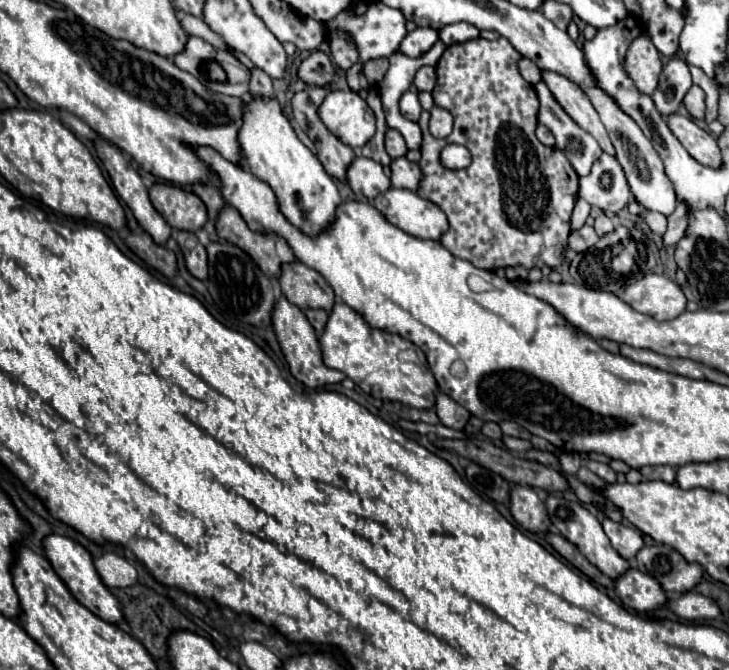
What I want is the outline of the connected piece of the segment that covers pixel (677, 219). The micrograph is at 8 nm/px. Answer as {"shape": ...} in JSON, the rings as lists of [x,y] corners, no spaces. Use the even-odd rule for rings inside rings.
{"shape":[[[679,202],[673,214],[668,217],[667,231],[663,235],[664,246],[676,246],[685,235],[688,226],[689,209],[685,202]]]}

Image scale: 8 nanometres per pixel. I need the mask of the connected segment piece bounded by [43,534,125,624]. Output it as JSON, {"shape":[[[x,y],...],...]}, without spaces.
{"shape":[[[51,534],[43,540],[45,544],[45,554],[53,566],[53,570],[57,572],[57,576],[65,582],[65,586],[69,588],[69,592],[83,604],[87,606],[95,616],[103,618],[105,622],[111,622],[111,624],[119,624],[123,622],[125,614],[123,614],[123,606],[121,602],[113,596],[113,592],[103,584],[103,580],[99,578],[99,574],[95,572],[95,566],[93,566],[93,560],[91,560],[91,554],[75,540],[71,538],[63,538],[59,534]]]}

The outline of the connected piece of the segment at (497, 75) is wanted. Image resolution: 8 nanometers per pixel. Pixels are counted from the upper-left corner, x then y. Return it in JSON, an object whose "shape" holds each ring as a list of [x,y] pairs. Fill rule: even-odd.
{"shape":[[[499,36],[497,40],[475,38],[449,46],[437,62],[437,84],[431,94],[435,106],[451,112],[455,120],[453,132],[443,140],[433,138],[427,128],[429,112],[425,110],[417,122],[423,132],[419,160],[419,166],[423,170],[423,182],[417,194],[437,204],[449,220],[449,230],[441,234],[439,242],[455,258],[467,260],[483,270],[507,266],[525,266],[529,270],[533,266],[561,266],[569,238],[569,220],[579,192],[579,176],[569,164],[567,156],[559,148],[549,148],[541,144],[535,136],[539,100],[535,88],[525,82],[517,70],[519,58],[519,52],[503,36]],[[445,144],[463,144],[465,148],[469,148],[473,156],[471,166],[465,170],[443,168],[439,162],[439,152]]]}

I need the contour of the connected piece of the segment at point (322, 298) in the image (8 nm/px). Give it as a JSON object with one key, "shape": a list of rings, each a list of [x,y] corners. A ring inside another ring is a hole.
{"shape":[[[299,260],[281,266],[279,286],[283,296],[291,304],[299,306],[301,310],[323,308],[329,312],[333,306],[335,296],[331,286],[325,282],[325,278],[317,270],[309,268]]]}

